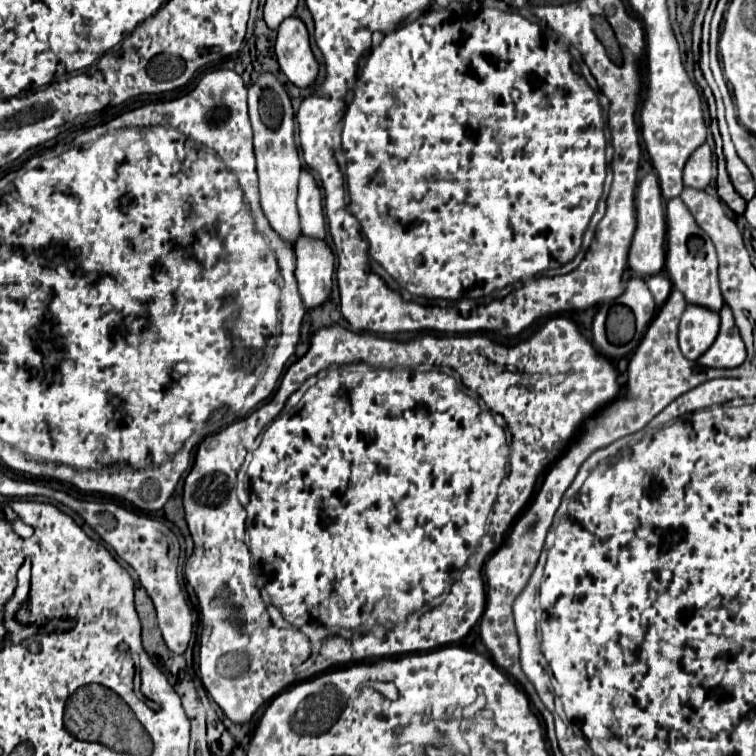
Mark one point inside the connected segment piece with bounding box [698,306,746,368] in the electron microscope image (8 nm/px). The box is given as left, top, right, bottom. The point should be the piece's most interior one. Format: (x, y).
(728, 351)

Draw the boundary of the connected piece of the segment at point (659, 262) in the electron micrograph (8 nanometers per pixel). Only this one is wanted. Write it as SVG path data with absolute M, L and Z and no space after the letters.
M648 174L642 178L636 194L636 212L638 212L638 228L632 240L630 256L628 256L628 266L642 274L644 278L658 274L664 268L666 262L666 216L664 216L664 200L660 194L658 178L654 174Z

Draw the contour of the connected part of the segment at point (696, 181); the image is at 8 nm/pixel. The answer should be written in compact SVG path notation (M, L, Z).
M702 144L686 162L684 184L696 190L706 190L712 180L712 150L708 144Z

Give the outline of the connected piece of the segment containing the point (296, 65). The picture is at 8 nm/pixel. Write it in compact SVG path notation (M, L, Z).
M298 16L286 18L278 28L276 58L288 80L300 88L310 86L318 74L318 62L310 48L310 36Z

